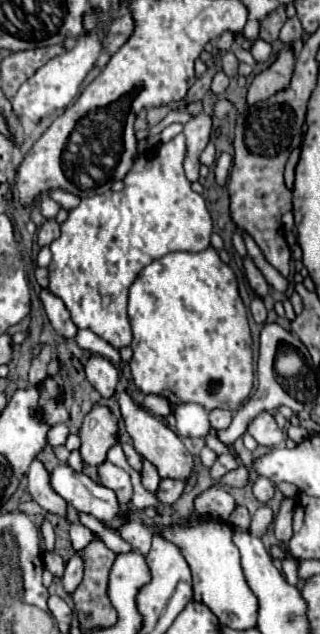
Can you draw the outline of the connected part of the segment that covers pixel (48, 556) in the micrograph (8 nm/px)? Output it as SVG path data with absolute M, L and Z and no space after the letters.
M44 552L44 566L56 576L56 578L62 578L64 576L64 560L60 554L56 552Z

